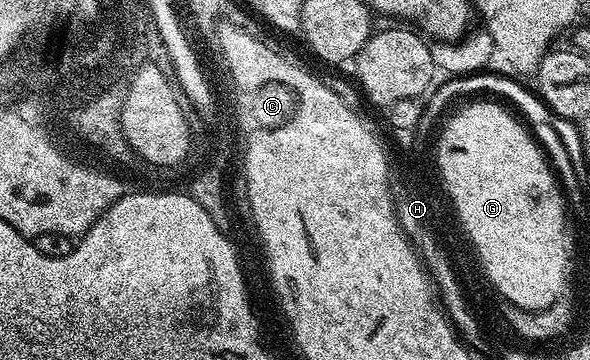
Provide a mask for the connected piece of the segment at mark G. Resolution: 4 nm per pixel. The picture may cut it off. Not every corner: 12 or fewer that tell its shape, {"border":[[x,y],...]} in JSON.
{"border":[[498,103],[436,135],[489,268],[524,310],[566,287],[566,203]]}

